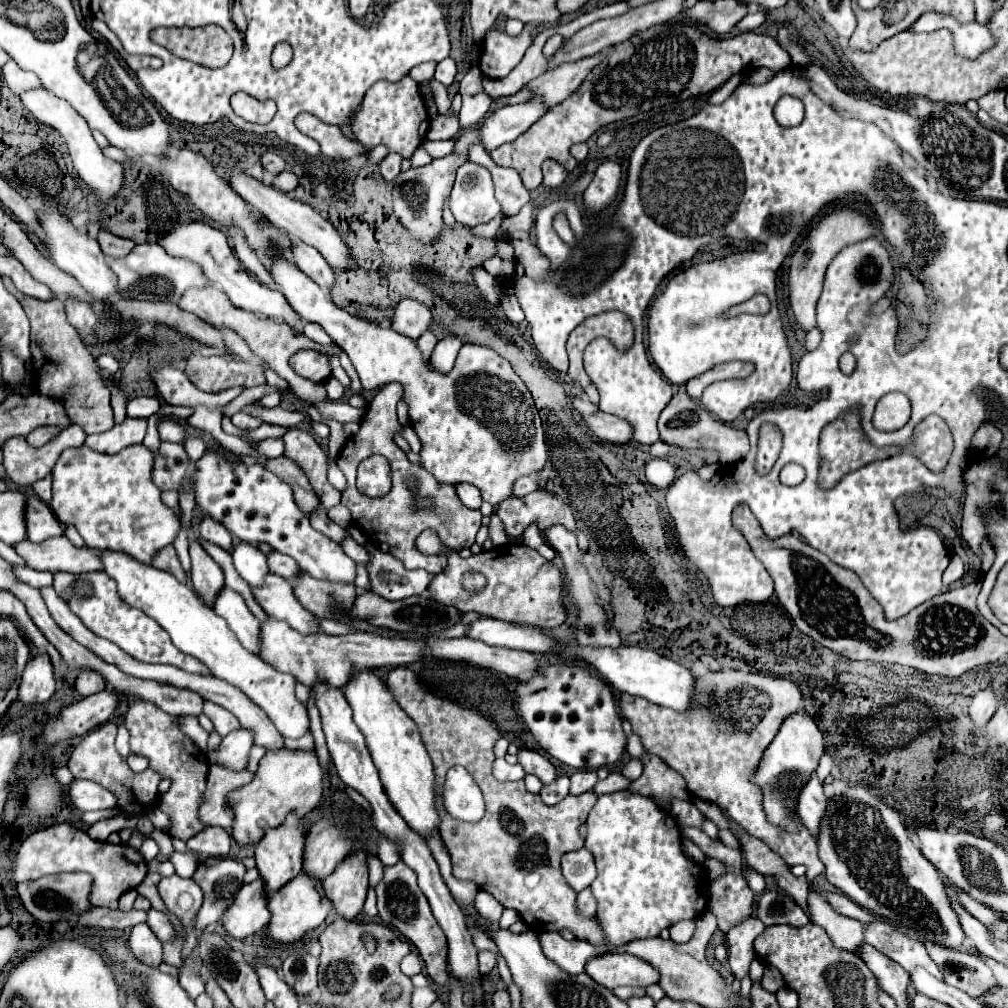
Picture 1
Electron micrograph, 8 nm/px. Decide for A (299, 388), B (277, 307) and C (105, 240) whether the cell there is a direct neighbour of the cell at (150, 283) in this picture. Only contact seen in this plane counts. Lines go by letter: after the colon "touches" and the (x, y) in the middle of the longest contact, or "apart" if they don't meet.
A: touches (193, 288)
B: touches (186, 259)
C: touches (124, 257)

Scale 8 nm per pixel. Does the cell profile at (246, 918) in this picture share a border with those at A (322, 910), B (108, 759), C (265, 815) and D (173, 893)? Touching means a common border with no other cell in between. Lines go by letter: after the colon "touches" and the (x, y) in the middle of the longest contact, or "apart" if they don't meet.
A: touches (268, 911)
B: apart
C: apart
D: apart

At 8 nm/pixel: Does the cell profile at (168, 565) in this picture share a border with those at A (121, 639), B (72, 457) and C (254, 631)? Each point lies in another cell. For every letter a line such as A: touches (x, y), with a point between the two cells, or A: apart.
A: apart
B: touches (159, 551)
C: apart

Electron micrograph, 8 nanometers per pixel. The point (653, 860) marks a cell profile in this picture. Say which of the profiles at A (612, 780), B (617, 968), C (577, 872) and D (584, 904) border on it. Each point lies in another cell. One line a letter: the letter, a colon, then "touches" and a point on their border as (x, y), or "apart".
A: touches (613, 791)
B: touches (596, 957)
C: touches (594, 863)
D: touches (595, 900)

